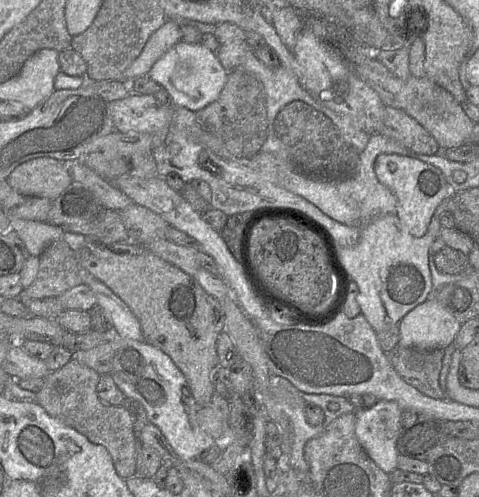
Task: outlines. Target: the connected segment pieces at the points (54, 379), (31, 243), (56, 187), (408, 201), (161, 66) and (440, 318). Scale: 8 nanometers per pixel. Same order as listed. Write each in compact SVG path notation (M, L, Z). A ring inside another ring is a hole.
M72 358L62 368L49 372L44 386L36 392L36 403L51 416L83 434L90 442L104 446L112 457L117 474L126 480L137 472L138 434L129 408L108 405L99 398L97 385L100 377L99 373Z
M8 215L11 229L24 243L30 256L40 256L52 242L61 240L64 232L48 222L25 220Z
M41 157L17 166L7 182L21 195L54 200L72 183L72 178L67 163Z
M380 154L374 162L378 180L396 197L396 214L404 229L414 237L422 237L431 222L438 205L450 193L450 187L442 171L426 162L399 154Z
M180 41L155 62L148 76L167 90L172 107L184 107L196 112L218 98L228 73L215 52L199 43L188 44Z
M428 298L409 311L398 325L398 345L444 349L454 342L461 323L437 300Z

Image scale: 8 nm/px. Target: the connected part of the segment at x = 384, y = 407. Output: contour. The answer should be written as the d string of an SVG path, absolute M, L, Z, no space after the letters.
M379 400L370 408L363 407L354 412L355 434L368 456L387 474L397 469L398 451L396 441L403 409L395 401Z

